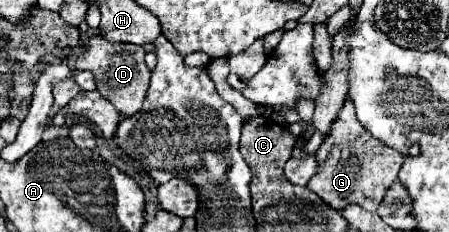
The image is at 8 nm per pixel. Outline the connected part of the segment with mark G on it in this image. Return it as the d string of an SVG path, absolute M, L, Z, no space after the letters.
M347 95L341 113L337 113L337 121L333 121L329 135L325 135L325 141L317 151L317 163L319 169L311 177L307 187L325 203L335 209L345 209L347 205L357 203L367 211L377 211L387 189L397 179L403 157L359 125L353 109L353 99Z

